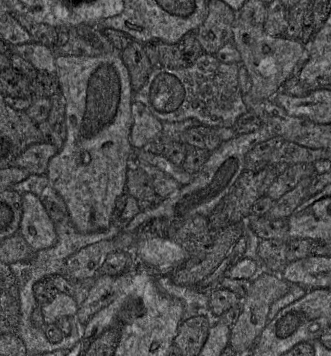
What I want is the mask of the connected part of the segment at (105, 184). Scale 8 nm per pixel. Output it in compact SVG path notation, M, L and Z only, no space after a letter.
M113 50L98 56L55 57L55 77L65 102L67 135L63 147L49 160L46 175L65 202L73 226L81 233L103 231L110 226L116 201L125 193L127 170L134 156L129 139L133 125L131 105L134 91L120 53L121 51Z

